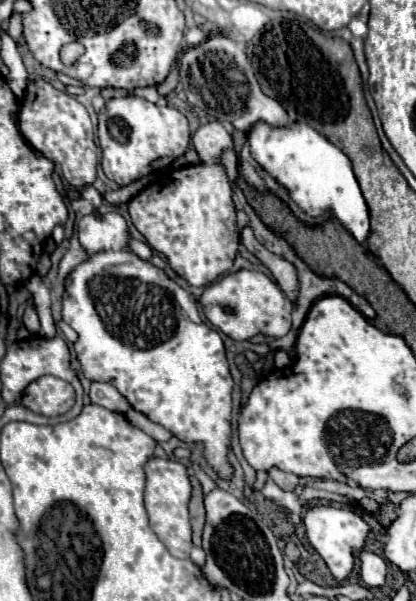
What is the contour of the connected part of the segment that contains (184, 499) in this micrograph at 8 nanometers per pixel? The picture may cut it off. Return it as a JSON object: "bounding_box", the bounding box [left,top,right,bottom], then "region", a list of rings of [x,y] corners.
{"bounding_box":[144,457,192,559],"region":[[[152,457],[144,465],[146,469],[146,489],[144,489],[144,503],[150,517],[150,527],[166,545],[166,549],[178,559],[190,559],[192,539],[190,539],[190,477],[186,465],[176,459],[158,459]]]}

